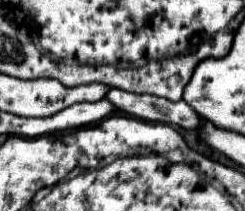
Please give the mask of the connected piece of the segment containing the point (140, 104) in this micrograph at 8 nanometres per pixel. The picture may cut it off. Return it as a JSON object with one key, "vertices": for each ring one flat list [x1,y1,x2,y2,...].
{"vertices":[[112,88,106,98,118,110,150,122,162,122,162,124,170,122,184,130,198,130,204,122,204,118,184,100,170,102,166,98,158,98,150,94,130,94,118,88]]}

